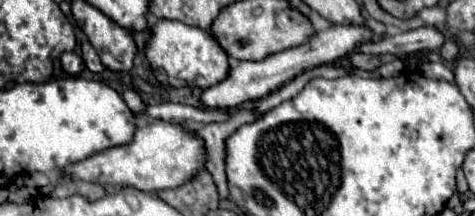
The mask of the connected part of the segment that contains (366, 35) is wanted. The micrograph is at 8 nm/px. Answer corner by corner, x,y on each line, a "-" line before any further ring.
333,25
323,33
317,33
313,39
309,39
307,43
303,43
299,47
269,55
263,61
241,61
237,67
233,67
229,71
229,77
225,81
221,81
201,93
201,105
207,109
235,109
247,101
263,99
263,97
271,95
275,89
283,87
287,81
301,75
303,71
319,67
319,65
329,65
337,57
343,57
345,53
349,53
361,41
369,41
373,37
375,37
373,31
365,25
361,25
361,27
359,25

